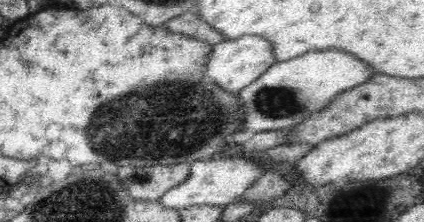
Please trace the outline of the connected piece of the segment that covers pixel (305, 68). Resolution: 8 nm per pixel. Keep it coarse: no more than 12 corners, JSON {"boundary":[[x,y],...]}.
{"boundary":[[342,50],[275,62],[236,92],[246,143],[328,106],[376,69]]}

